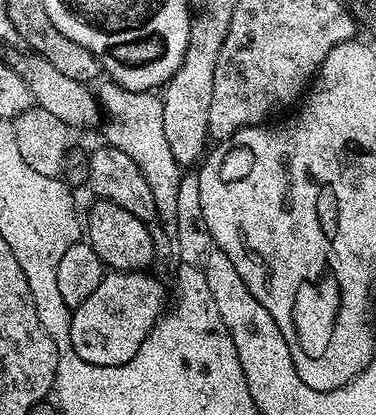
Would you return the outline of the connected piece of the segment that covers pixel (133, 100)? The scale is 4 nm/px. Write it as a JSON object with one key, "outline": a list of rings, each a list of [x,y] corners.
{"outline":[[[101,80],[96,87],[96,97],[103,110],[122,123],[124,131],[110,131],[105,142],[121,152],[128,154],[144,173],[145,180],[151,186],[155,198],[158,223],[168,238],[174,239],[177,235],[178,192],[182,179],[182,168],[179,166],[171,150],[162,143],[160,120],[163,117],[163,103],[161,96],[155,92],[128,91],[110,80]]]}

